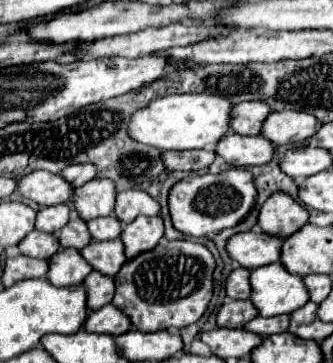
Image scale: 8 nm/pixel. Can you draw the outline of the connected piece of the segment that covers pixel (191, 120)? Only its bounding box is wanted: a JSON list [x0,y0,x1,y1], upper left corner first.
[128,94,232,150]

